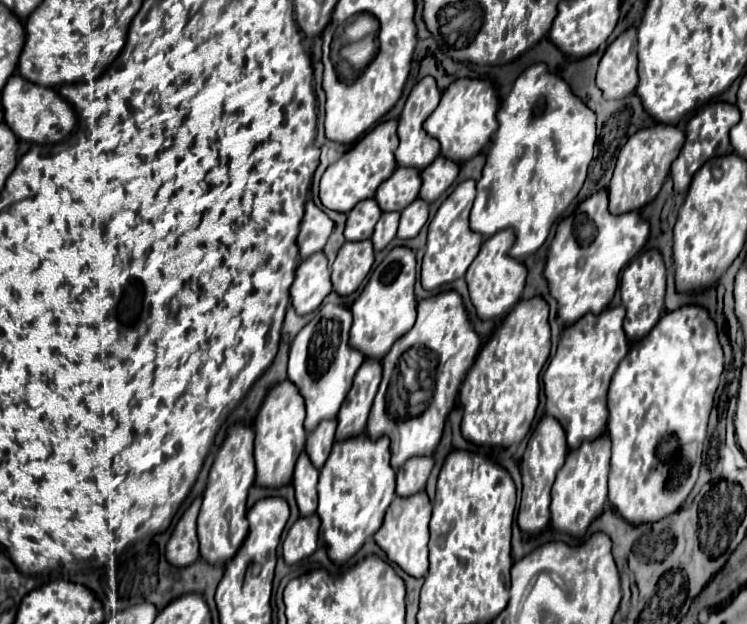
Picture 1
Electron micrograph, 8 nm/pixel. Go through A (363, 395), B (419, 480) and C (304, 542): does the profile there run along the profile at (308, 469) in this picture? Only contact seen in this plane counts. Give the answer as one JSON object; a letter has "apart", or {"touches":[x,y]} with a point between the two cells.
{"A":"apart","B":"apart","C":{"touches":[309,515]}}

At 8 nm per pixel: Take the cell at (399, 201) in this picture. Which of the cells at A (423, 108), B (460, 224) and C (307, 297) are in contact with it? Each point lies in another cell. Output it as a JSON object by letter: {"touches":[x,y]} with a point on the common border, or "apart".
{"A":{"touches":[409,167]},"B":"apart","C":"apart"}

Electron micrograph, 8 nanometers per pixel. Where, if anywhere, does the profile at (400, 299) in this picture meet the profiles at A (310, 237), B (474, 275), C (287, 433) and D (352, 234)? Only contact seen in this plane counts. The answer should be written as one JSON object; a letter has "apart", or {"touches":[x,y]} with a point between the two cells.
{"A":"apart","B":"apart","C":"apart","D":"apart"}

